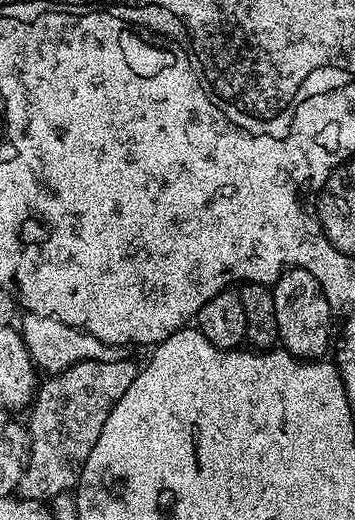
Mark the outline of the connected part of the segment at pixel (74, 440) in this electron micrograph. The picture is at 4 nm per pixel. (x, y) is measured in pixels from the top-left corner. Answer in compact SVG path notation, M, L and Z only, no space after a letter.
M88 360L78 362L57 377L47 377L37 387L36 397L28 410L30 413L30 422L28 421L30 459L26 462L26 471L20 485L20 494L23 499L46 502L77 487L82 475L82 465L88 460L88 452L96 448L96 440L100 440L100 428L104 428L104 420L108 420L108 412L112 412L116 400L120 400L120 396L128 392L128 384L132 384L139 369L139 363L125 362L125 360L116 362Z

